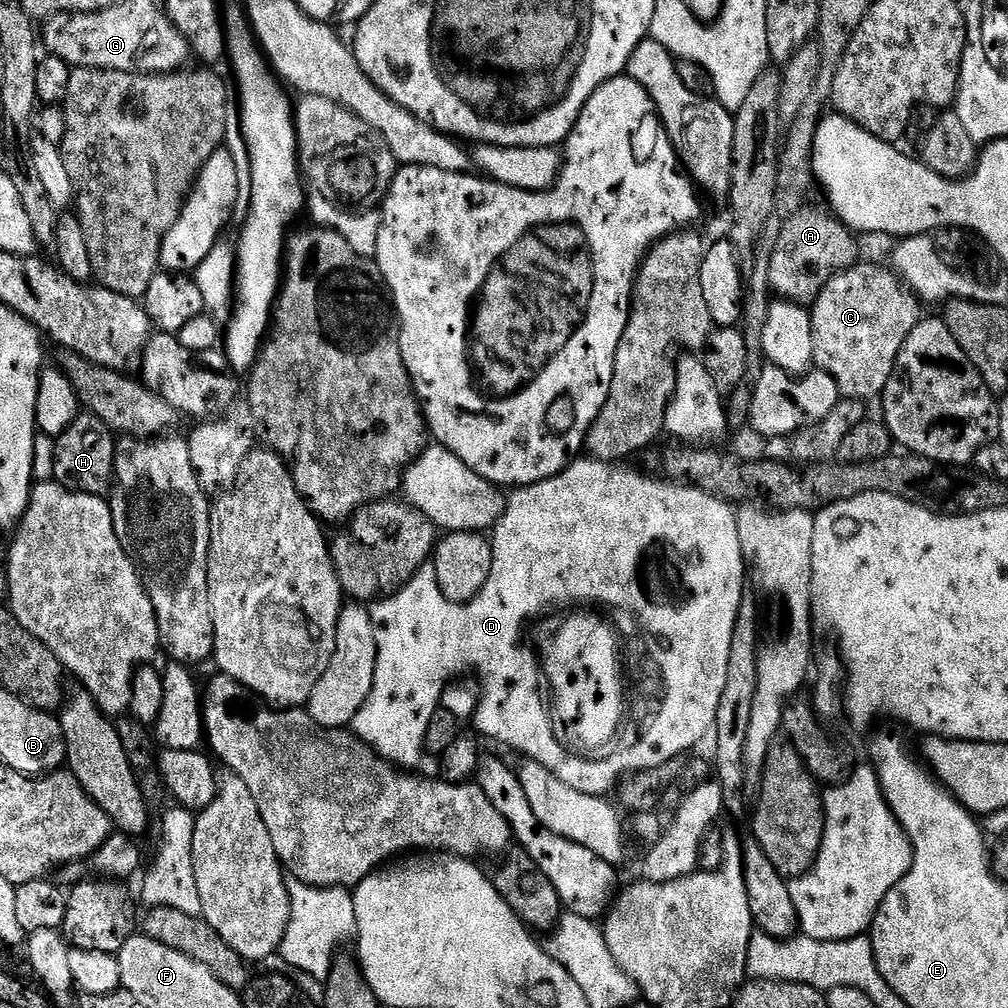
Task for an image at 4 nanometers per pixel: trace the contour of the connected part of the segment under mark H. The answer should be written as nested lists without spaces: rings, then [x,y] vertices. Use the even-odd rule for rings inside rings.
[[[81,411],[79,416],[66,426],[61,436],[55,437],[56,449],[52,452],[51,479],[71,492],[91,496],[104,496],[111,489],[116,474],[116,446],[118,440],[111,428],[105,426],[102,418],[91,412]]]

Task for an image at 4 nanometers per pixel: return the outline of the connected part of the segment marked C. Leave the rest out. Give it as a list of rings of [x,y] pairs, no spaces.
[[[857,262],[845,272],[837,272],[836,275],[830,278],[830,282],[820,292],[820,297],[811,305],[810,311],[812,314],[812,333],[814,334],[814,364],[817,369],[826,374],[830,374],[830,378],[834,378],[834,382],[838,382],[838,390],[841,397],[849,400],[862,400],[865,402],[871,401],[871,396],[879,397],[884,390],[884,380],[887,377],[890,366],[895,365],[896,355],[902,350],[902,342],[906,342],[906,338],[910,334],[910,330],[914,330],[914,326],[918,326],[918,322],[922,318],[922,301],[891,267],[883,268],[880,264],[864,264],[865,262]]]

